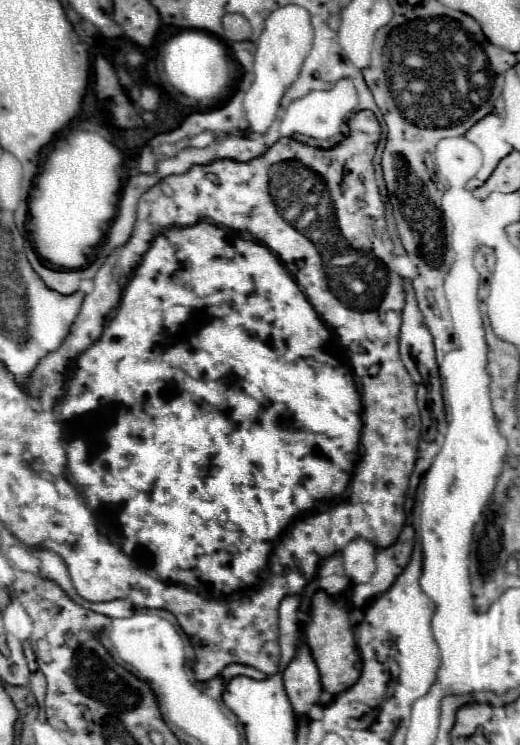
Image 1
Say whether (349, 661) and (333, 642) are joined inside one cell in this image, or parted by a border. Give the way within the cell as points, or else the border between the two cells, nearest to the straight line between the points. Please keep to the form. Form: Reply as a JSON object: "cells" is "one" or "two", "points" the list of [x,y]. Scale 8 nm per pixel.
{"cells":"one","points":[[337,657]]}

